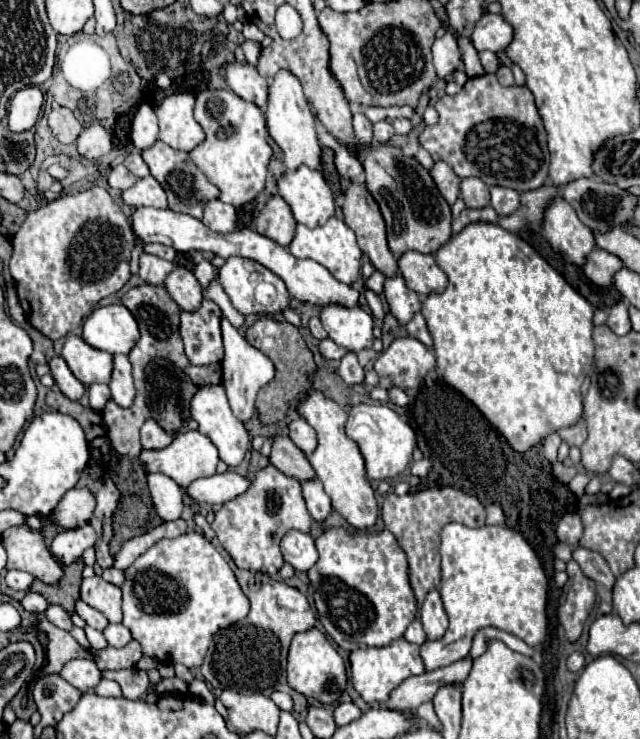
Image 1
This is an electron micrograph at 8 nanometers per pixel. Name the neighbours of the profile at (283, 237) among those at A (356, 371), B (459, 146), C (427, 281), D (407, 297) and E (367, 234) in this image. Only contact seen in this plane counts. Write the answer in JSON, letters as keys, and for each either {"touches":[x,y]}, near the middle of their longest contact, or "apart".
{"A":"apart","B":"apart","C":"apart","D":"apart","E":"apart"}

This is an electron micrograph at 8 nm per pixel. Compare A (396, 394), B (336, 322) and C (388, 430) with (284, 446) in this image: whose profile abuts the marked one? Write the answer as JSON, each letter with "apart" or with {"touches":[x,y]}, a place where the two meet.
{"A":"apart","B":"apart","C":"apart"}

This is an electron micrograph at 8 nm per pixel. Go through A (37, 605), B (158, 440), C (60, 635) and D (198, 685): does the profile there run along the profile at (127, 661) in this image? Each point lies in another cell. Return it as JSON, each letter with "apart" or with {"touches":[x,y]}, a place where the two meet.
{"A":"apart","B":"apart","C":{"touches":[93,654]},"D":"apart"}

